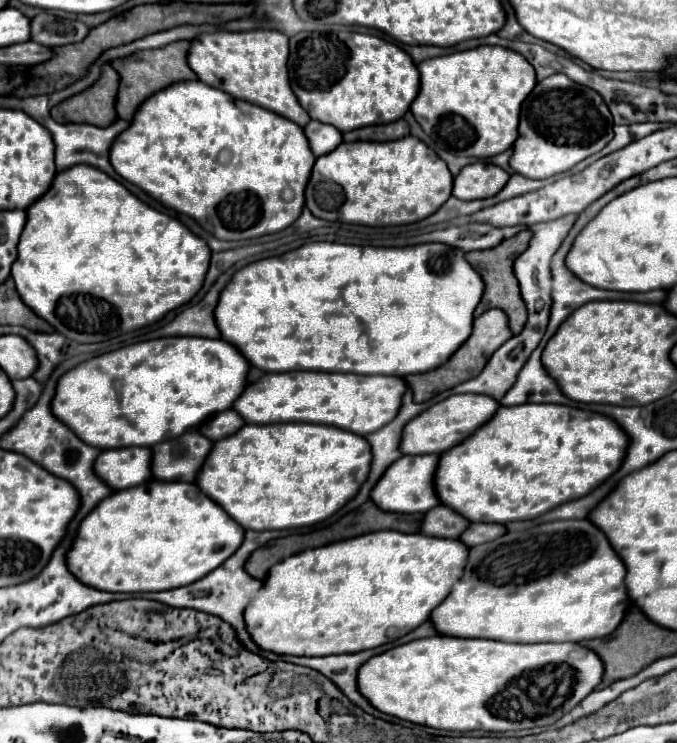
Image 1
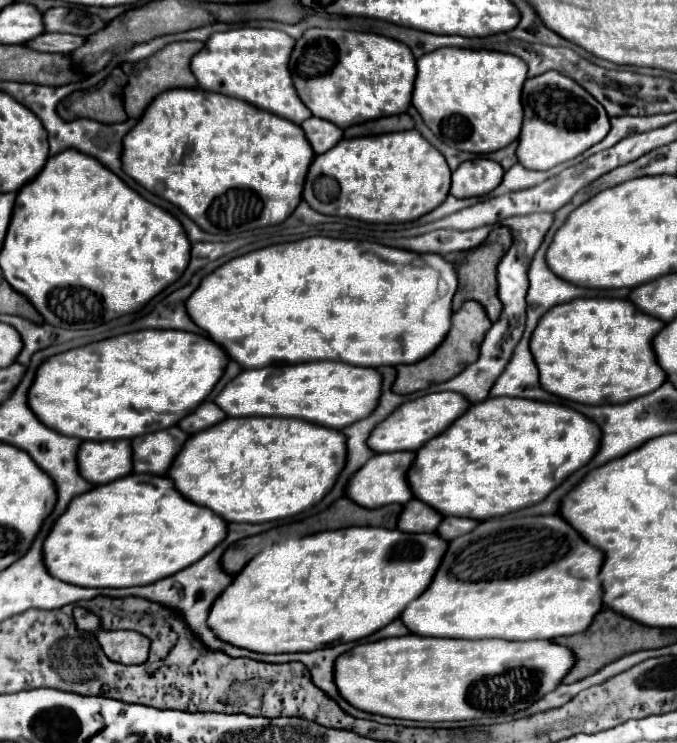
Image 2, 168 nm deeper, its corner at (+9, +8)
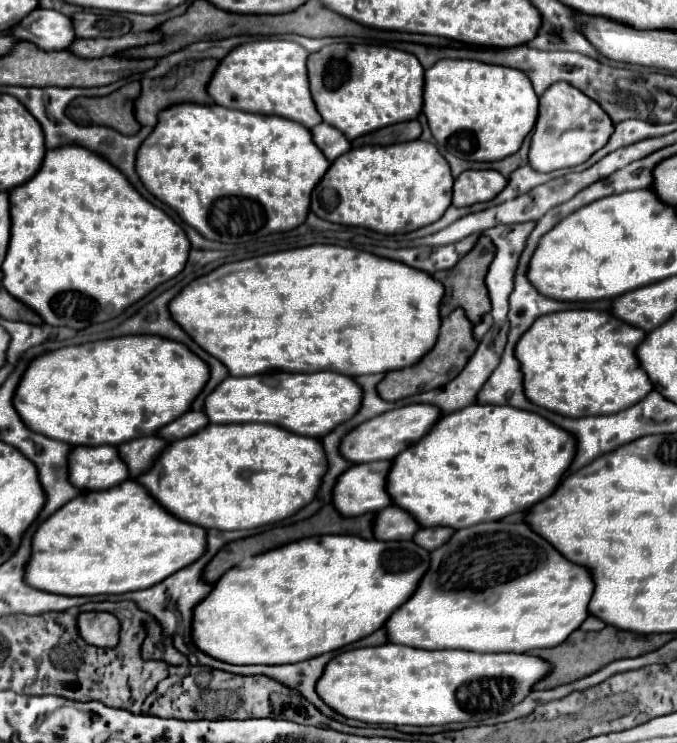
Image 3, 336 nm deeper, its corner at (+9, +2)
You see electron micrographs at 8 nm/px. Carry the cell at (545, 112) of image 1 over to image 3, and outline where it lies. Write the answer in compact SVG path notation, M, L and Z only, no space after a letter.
M565 82L551 84L539 96L539 116L531 134L529 166L537 172L553 172L583 164L593 152L603 148L613 134L613 122L595 100Z

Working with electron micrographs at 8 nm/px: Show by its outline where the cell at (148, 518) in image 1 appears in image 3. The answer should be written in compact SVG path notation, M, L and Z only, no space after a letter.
M125 480L121 486L115 486L113 490L101 490L101 492L83 492L73 502L67 502L63 508L59 508L51 518L47 518L33 536L33 552L29 560L29 582L33 586L41 586L41 590L53 590L53 594L69 594L69 596L95 596L95 594L125 594L133 590L145 590L145 586L153 586L161 582L161 578L169 578L169 574L175 574L177 570L189 566L191 562L199 560L207 550L207 530L179 520L171 512L167 512L149 492L145 486L141 486L137 480Z

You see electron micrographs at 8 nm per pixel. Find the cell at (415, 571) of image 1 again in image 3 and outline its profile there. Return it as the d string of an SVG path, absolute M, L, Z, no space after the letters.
M311 536L311 538L303 538L303 540L297 540L297 542L279 546L275 550L265 552L265 554L247 558L239 566L231 568L215 584L211 594L199 606L195 606L193 642L197 642L197 646L201 646L201 650L205 650L205 654L209 654L217 660L223 660L223 662L229 662L229 664L295 664L295 662L301 662L301 660L309 660L313 656L321 656L325 652L339 650L339 648L349 646L349 644L353 644L361 638L367 638L369 634L383 628L385 622L389 620L389 616L401 604L405 604L407 598L413 596L413 592L417 590L419 580L429 570L429 560L431 560L431 552L421 548L413 540L409 540L409 542L381 542L381 540L365 540L365 538L359 538L359 536Z

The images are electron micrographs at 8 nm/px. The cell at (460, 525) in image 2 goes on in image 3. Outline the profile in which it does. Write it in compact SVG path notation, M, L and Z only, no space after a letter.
M437 526L437 528L421 528L415 534L413 540L419 546L425 546L425 550L435 550L437 546L443 546L453 534L455 534L453 528L443 528L443 526Z

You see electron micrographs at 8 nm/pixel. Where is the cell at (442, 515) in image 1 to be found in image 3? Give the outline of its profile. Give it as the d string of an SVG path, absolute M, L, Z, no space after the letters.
M387 506L375 518L377 540L413 540L417 530L421 530L419 522L399 506Z

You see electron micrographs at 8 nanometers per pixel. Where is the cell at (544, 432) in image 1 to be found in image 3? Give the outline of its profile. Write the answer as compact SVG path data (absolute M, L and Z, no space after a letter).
M473 404L465 410L457 410L457 414L441 416L421 442L409 446L409 450L403 450L393 460L389 492L393 494L393 504L411 510L421 526L449 526L461 530L489 520L503 520L515 512L525 512L551 496L561 476L571 466L575 452L577 438L535 412L513 406Z

